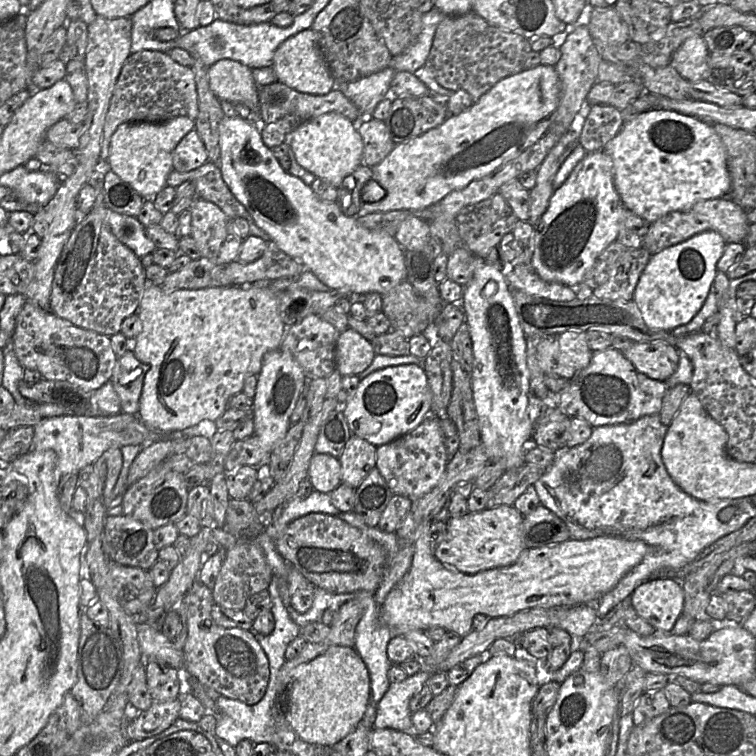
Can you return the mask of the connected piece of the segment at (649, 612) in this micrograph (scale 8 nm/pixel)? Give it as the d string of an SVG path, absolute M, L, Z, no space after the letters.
M668 576L651 577L634 589L630 603L657 633L670 633L683 613L682 580Z

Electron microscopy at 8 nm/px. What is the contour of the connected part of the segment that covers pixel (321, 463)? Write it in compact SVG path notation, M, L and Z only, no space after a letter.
M315 453L311 459L308 476L315 490L331 493L341 483L341 463L330 454Z

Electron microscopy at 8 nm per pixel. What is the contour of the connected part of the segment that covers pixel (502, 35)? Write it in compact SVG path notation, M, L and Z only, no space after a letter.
M471 11L464 15L446 16L440 22L424 67L433 73L434 78L442 87L452 92L464 90L475 102L500 80L522 72L524 58L531 51L529 39L494 27Z

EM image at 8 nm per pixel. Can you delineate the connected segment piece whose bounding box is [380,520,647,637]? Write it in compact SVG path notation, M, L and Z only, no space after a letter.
M431 520L424 521L414 533L414 554L408 572L380 605L381 619L395 636L403 636L411 630L426 631L431 627L439 626L464 637L473 631L472 623L477 614L495 618L511 616L535 607L593 605L600 597L611 591L647 553L647 545L641 540L608 535L587 540L569 539L555 545L526 548L512 565L468 574L444 569L434 555L436 545L434 534L431 533Z

